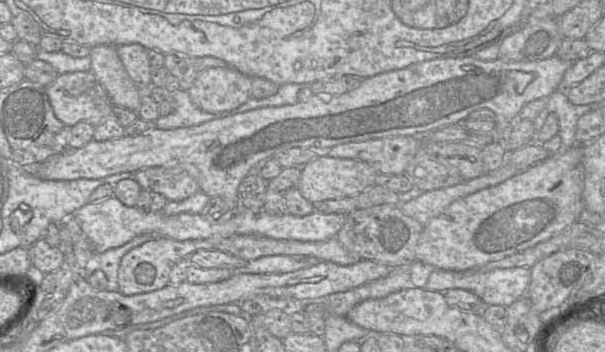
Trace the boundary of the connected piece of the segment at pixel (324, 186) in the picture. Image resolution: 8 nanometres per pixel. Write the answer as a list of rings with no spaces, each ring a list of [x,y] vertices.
[[[319,155],[301,167],[301,177],[297,188],[311,203],[341,199],[358,194],[374,185],[377,174],[373,166],[362,160]]]

